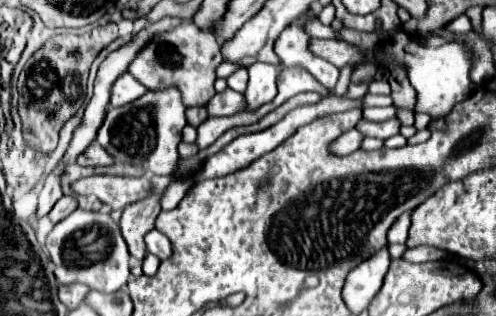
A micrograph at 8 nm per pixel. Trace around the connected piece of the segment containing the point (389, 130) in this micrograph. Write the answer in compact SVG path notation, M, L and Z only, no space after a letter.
M396 118L386 120L386 122L366 122L366 120L360 120L360 122L358 122L358 130L360 130L364 136L374 136L374 138L386 140L386 138L398 134L400 122L398 122Z

